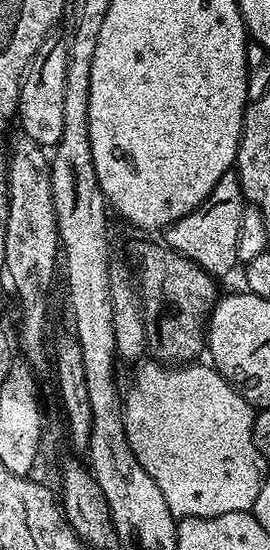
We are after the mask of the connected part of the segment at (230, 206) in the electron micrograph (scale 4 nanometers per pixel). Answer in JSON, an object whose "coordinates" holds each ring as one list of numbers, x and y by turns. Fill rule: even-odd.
{"coordinates":[[229,169,223,175,223,179,215,183,211,195,207,195,207,199,203,199,203,203,195,207,195,211,183,215,183,219,179,219,164,230,164,244,179,255,191,259,199,267,203,267,203,271,213,274,214,278,221,279,224,273,231,272,235,267,238,268,239,223,243,223,246,204,237,170]]}

